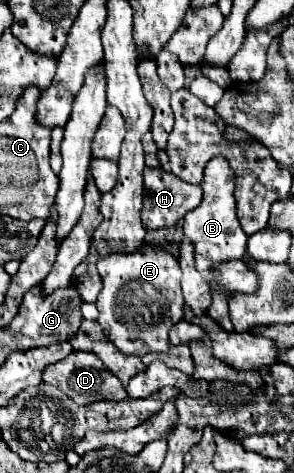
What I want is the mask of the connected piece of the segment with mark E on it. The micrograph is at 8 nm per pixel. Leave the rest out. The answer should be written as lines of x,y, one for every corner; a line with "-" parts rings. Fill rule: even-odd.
142,244
140,250
130,254
108,254
96,264
96,270
102,280
96,306
104,336
122,354
130,356
168,350
168,330
180,322
184,314
178,258
160,246

